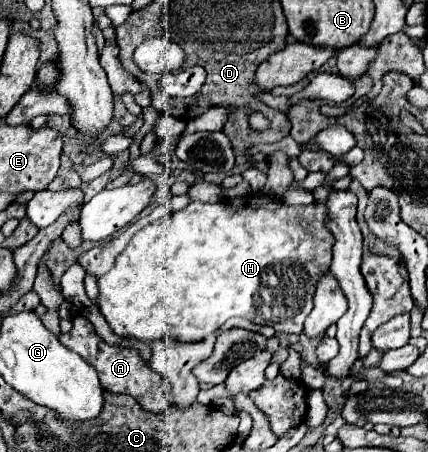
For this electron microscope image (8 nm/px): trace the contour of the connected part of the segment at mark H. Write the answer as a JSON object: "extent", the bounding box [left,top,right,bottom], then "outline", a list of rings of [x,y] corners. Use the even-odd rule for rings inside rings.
{"extent":[96,192,334,342],"outline":[[[262,192],[242,196],[242,198],[224,198],[222,202],[216,202],[216,204],[192,201],[184,210],[170,212],[162,220],[152,222],[134,234],[134,238],[128,242],[126,250],[118,256],[114,268],[98,278],[96,304],[98,304],[100,312],[104,314],[106,322],[110,324],[110,328],[118,336],[124,336],[124,338],[130,336],[130,338],[136,338],[142,342],[152,342],[152,340],[160,340],[160,338],[174,338],[176,342],[200,342],[206,336],[210,336],[214,330],[218,330],[228,318],[234,318],[234,316],[248,318],[250,322],[260,324],[260,326],[272,326],[276,332],[300,334],[304,330],[304,320],[312,310],[312,296],[316,292],[320,274],[324,274],[324,270],[328,270],[328,266],[330,266],[332,246],[334,246],[334,236],[326,230],[326,206],[320,202],[312,202],[308,206],[288,206],[282,200],[266,196]]]}

